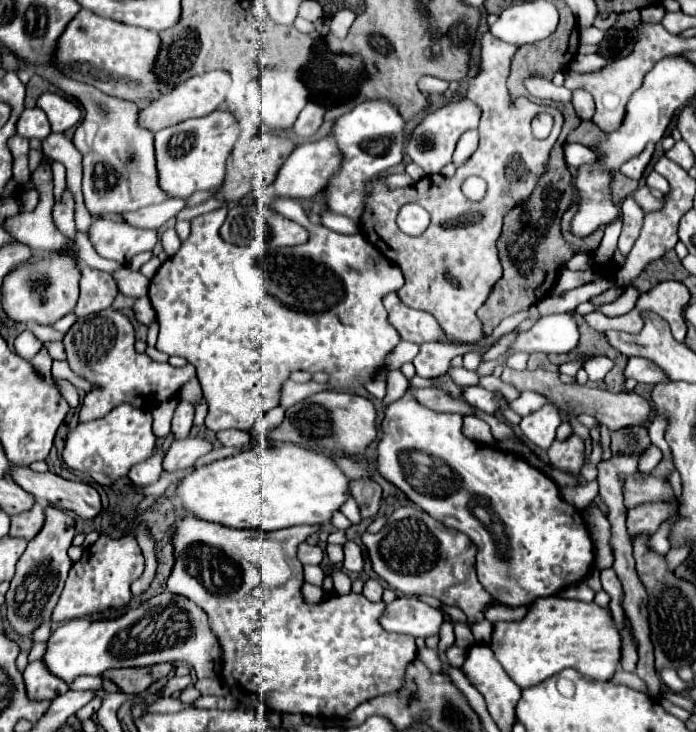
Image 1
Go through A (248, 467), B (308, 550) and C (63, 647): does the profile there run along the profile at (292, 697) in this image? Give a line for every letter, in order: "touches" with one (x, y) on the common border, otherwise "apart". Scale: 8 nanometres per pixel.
A: touches (249, 528)
B: touches (296, 553)
C: touches (208, 624)

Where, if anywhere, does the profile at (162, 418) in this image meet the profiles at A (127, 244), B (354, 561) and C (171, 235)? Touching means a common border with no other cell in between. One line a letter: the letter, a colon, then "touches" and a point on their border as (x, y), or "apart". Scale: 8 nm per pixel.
A: apart
B: apart
C: apart

